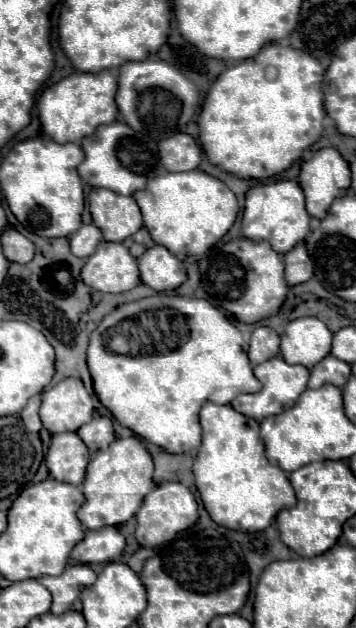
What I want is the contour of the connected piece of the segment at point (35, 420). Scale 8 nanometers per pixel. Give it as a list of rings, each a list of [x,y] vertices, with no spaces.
[[[34,395],[20,413],[22,423],[28,427],[28,431],[40,431],[42,429],[42,423],[40,423],[40,417],[38,417],[40,401],[42,401],[42,395]]]

